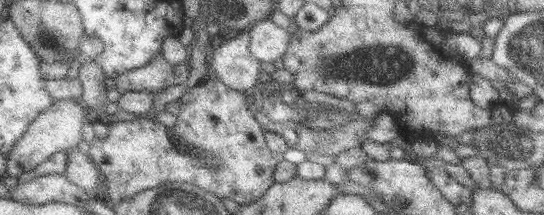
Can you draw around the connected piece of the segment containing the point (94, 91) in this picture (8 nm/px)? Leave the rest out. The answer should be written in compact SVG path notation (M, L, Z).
M88 59L79 67L78 78L82 81L85 91L81 99L82 103L90 110L93 116L104 120L103 106L108 104L107 90L110 87L104 84L109 78L106 71L94 60Z

